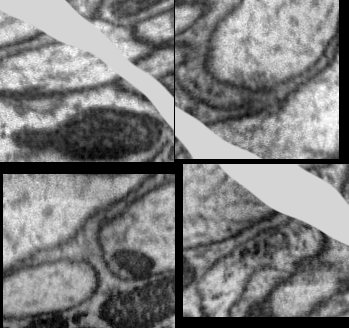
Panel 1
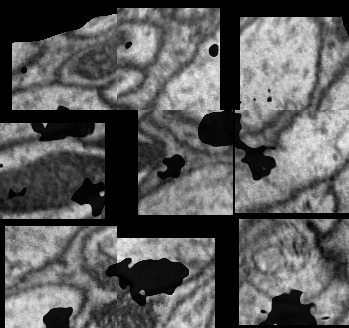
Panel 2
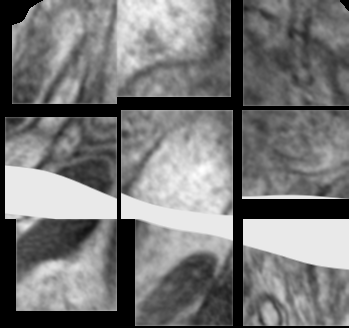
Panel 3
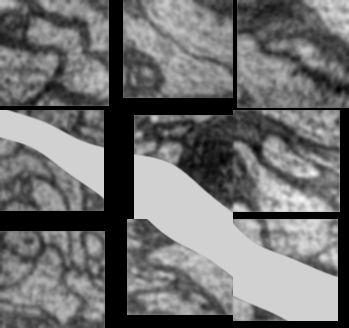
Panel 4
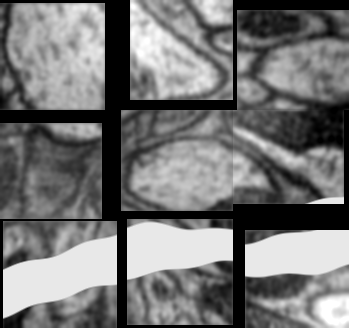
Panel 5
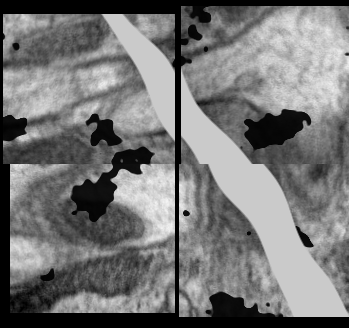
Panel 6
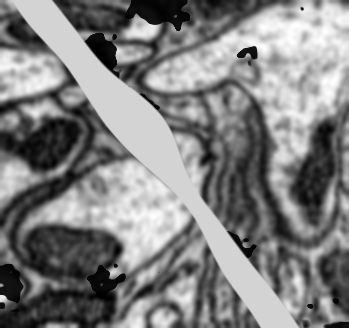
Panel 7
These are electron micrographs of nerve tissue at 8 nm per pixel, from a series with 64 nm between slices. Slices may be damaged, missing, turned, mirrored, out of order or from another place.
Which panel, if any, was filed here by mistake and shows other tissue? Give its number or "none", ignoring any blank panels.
4

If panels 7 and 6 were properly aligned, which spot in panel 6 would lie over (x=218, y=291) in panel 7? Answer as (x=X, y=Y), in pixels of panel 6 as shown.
(x=217, y=286)

